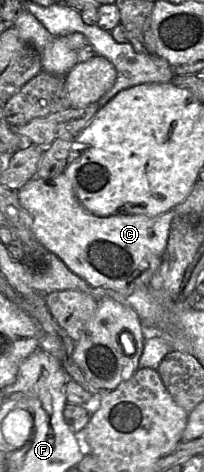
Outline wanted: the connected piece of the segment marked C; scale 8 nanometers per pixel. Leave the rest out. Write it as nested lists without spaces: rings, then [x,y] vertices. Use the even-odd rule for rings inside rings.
[[[64,173],[44,179],[33,177],[16,191],[21,206],[31,216],[32,232],[36,239],[91,286],[109,288],[127,295],[140,286],[148,285],[166,249],[173,211],[155,217],[142,214],[96,216],[80,204]]]

